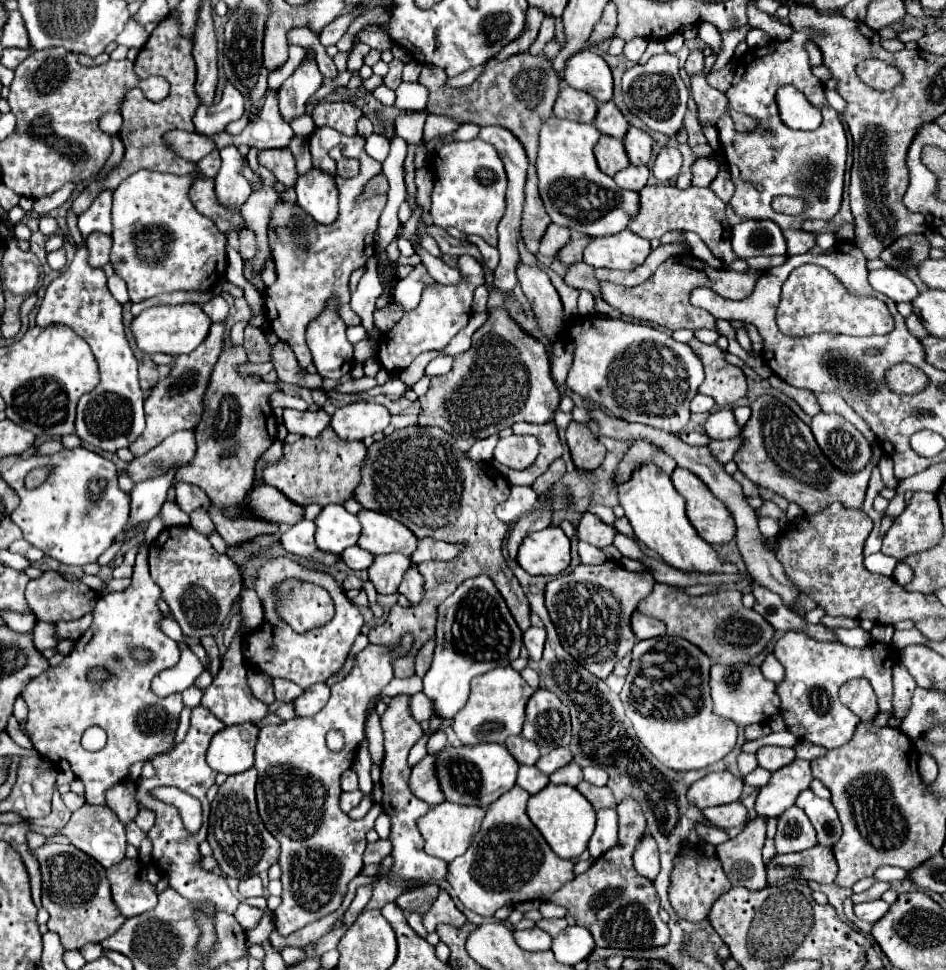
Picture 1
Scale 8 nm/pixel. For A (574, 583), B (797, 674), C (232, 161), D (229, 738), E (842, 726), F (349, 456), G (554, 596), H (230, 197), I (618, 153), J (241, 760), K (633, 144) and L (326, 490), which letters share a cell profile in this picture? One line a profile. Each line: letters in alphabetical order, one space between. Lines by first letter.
A G
B E
C H
D J
F L
I
K

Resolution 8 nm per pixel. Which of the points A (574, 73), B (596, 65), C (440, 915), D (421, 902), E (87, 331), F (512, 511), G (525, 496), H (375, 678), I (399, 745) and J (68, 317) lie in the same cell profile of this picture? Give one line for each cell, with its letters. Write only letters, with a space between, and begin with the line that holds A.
A B
C
D
E J
F G
H
I

